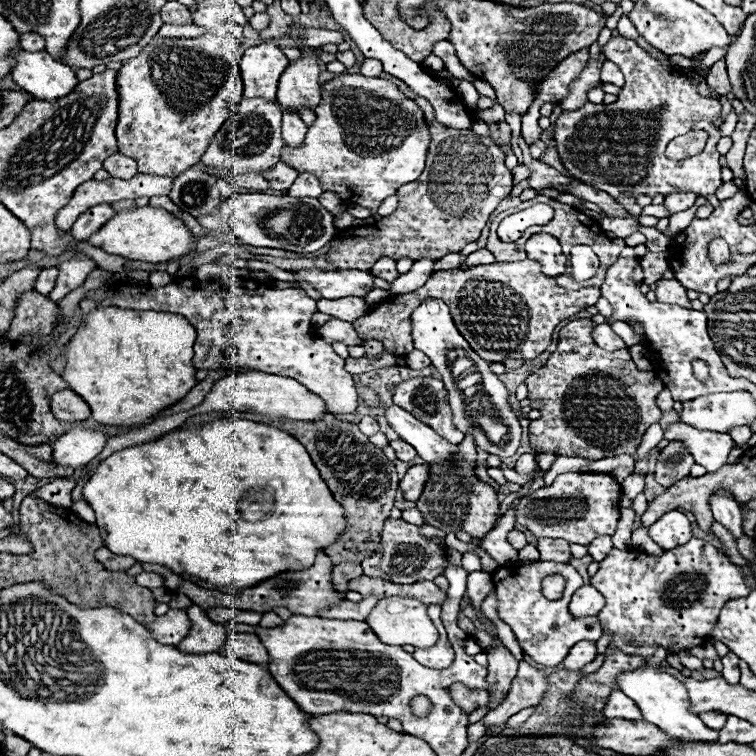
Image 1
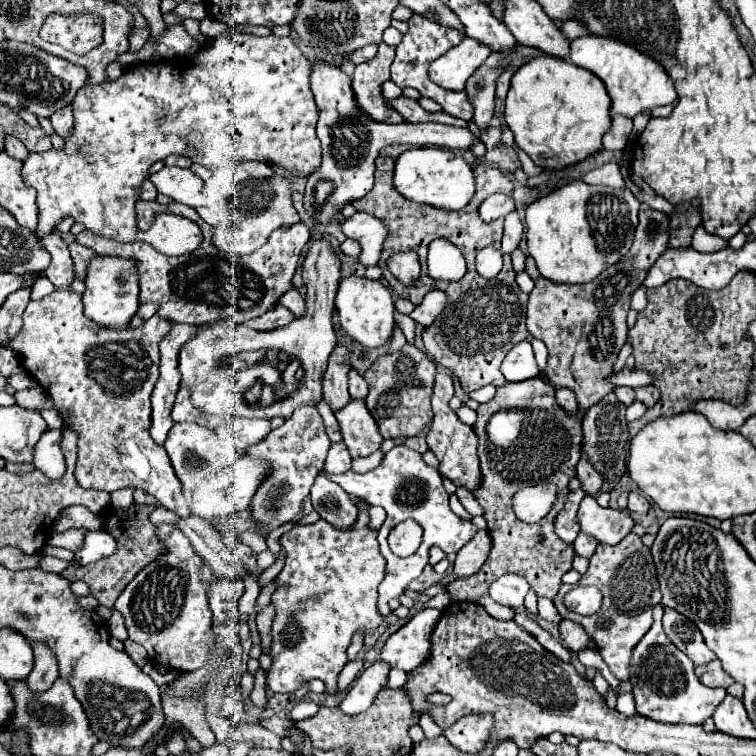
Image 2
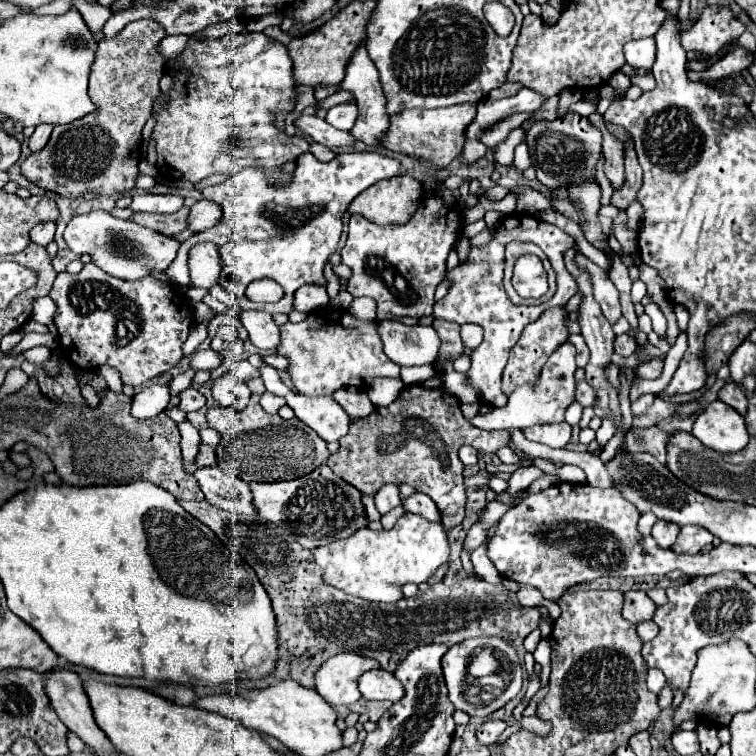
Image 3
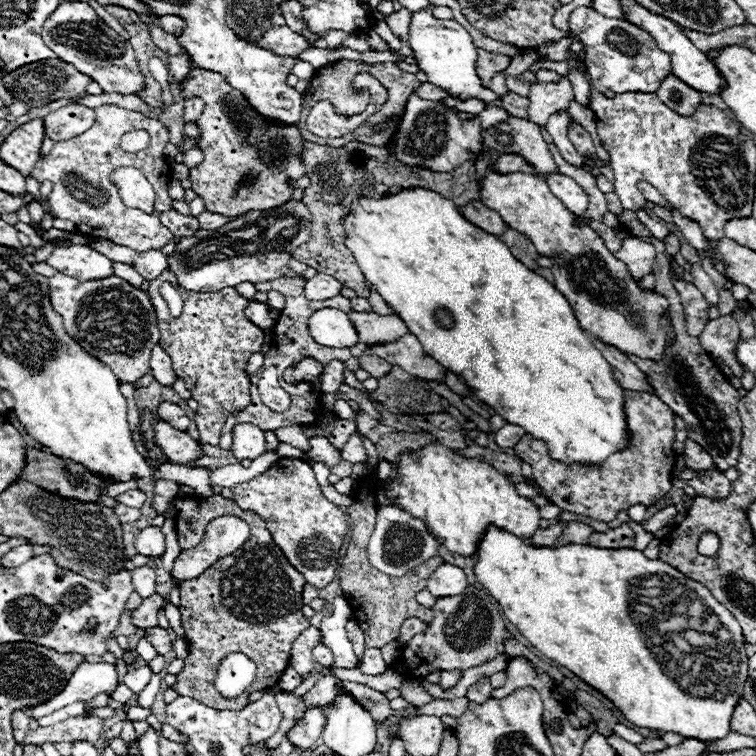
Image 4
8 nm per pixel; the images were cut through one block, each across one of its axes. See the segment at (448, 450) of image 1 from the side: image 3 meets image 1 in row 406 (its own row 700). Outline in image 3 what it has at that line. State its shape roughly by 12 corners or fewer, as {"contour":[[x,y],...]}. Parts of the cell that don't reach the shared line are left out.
{"contour":[[370,670],[360,678],[366,700],[398,702],[402,682],[386,670]]}

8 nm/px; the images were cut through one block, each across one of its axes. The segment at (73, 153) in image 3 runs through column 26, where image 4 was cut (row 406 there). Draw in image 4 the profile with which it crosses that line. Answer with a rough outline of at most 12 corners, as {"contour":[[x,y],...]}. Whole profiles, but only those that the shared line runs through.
{"contour":[[168,400],[162,402],[162,420],[188,430],[190,418],[186,412]]}

